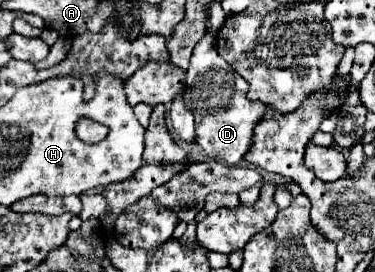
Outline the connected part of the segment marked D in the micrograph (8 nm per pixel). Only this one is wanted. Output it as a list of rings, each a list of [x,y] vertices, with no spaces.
[[[206,33],[194,47],[186,73],[188,79],[184,101],[196,119],[198,145],[216,161],[222,161],[226,165],[240,165],[244,161],[244,155],[250,151],[254,129],[262,121],[266,105],[262,101],[250,101],[246,97],[248,83],[238,73],[234,73],[226,59],[220,57],[216,51],[216,39],[210,33]]]

